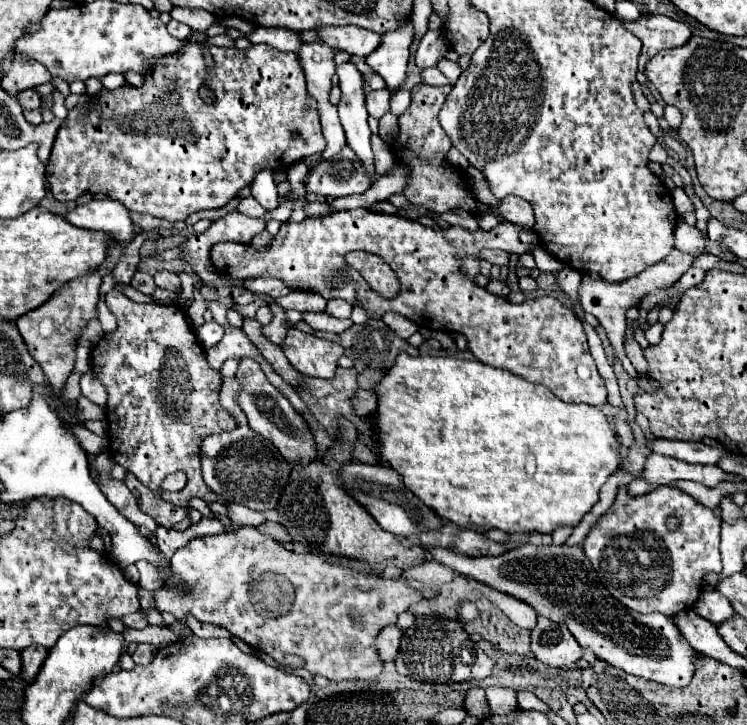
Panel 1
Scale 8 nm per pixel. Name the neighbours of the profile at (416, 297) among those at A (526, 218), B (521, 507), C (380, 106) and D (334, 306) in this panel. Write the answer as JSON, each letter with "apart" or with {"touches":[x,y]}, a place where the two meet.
{"A":{"touches":[518,225]},"B":{"touches":[536,383]},"C":"apart","D":{"touches":[342,299]}}

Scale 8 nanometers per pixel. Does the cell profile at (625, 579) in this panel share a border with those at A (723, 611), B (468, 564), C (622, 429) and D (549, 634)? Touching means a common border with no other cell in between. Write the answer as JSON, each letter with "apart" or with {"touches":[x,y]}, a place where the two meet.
{"A":{"touches":[697,598]},"B":{"touches":[613,595]},"C":"apart","D":"apart"}

